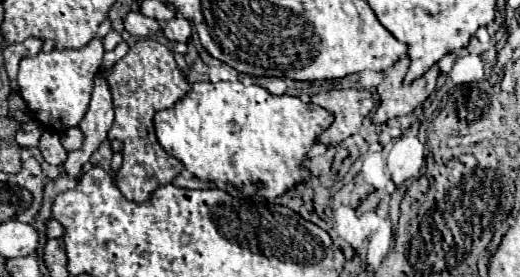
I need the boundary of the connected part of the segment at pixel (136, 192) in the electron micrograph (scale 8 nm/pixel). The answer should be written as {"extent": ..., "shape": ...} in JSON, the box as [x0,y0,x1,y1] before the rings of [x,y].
{"extent":[99,39,189,203],"shape":[[[139,39],[121,61],[111,69],[99,71],[99,75],[105,77],[109,85],[115,109],[115,119],[107,139],[123,141],[123,185],[117,187],[129,201],[145,203],[157,187],[171,183],[185,169],[179,159],[165,153],[157,143],[153,115],[161,109],[173,107],[173,103],[189,91],[189,83],[179,71],[173,53],[153,39]]]}

